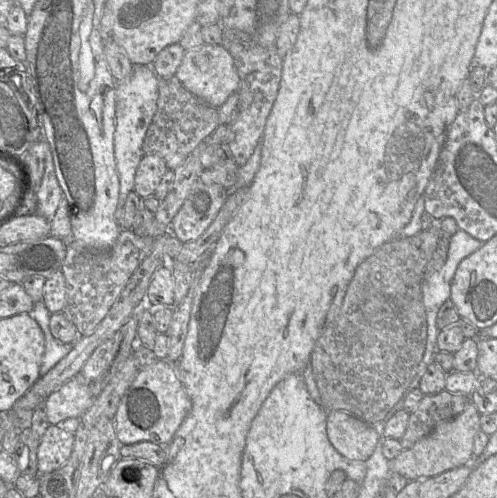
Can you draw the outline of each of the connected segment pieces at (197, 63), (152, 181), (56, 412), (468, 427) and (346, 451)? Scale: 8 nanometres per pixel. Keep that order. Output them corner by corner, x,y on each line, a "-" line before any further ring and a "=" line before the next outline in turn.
204,43
198,47
186,50
175,76
188,91
214,108
219,108
231,94
236,93
240,84
233,57
223,44
=
145,154
135,173
134,191
141,198
153,196
167,169
167,164
162,157
=
78,373
54,391
45,400
48,422
54,425
68,418
80,418
94,404
96,398
92,395
91,383
=
469,400
464,410
455,418
440,422
431,433
420,439
412,448
403,449
394,459
389,460
390,472
396,472
409,481
437,476
451,469
467,465
473,457
473,444
476,433
480,430
480,416
475,404
=
344,411
328,412
327,435
338,453
360,461
369,459
379,440
373,425

